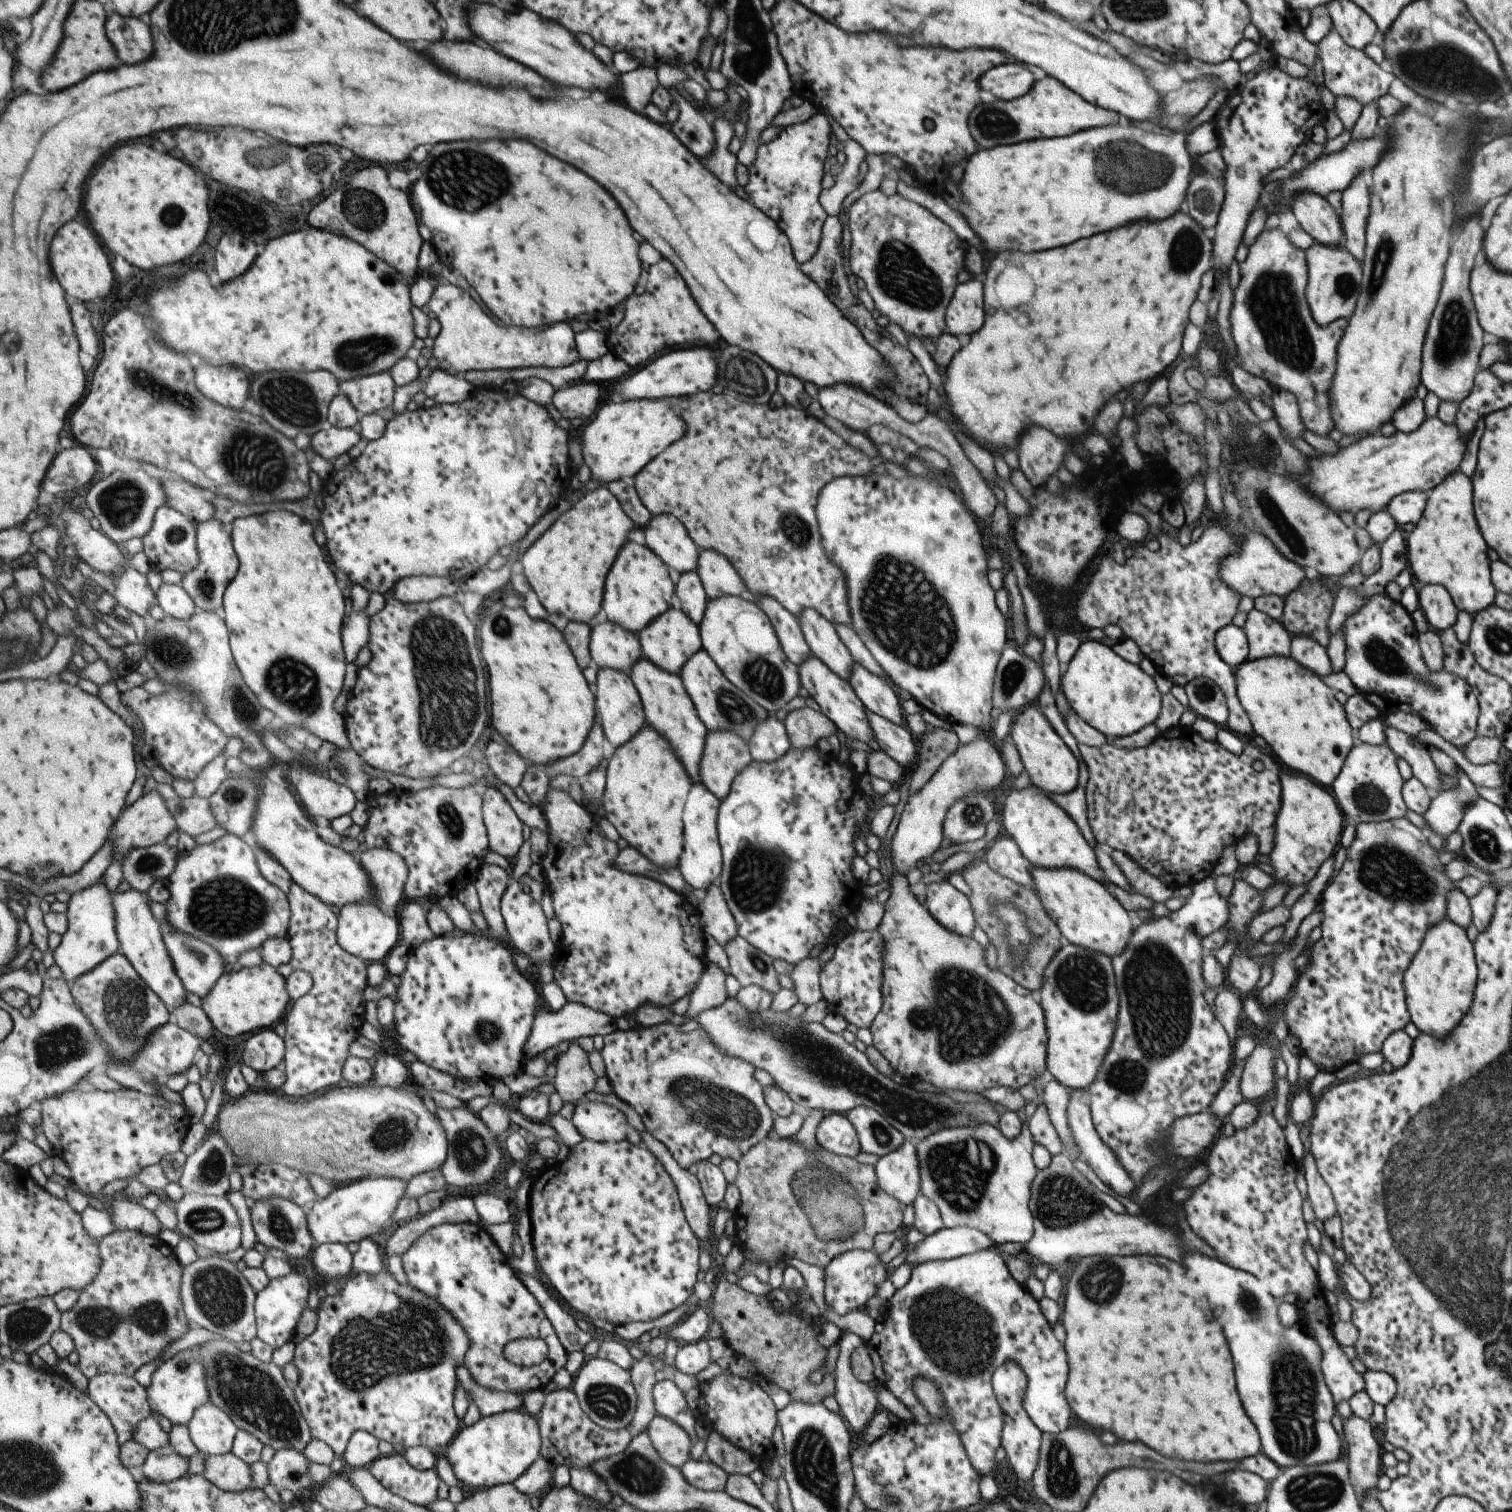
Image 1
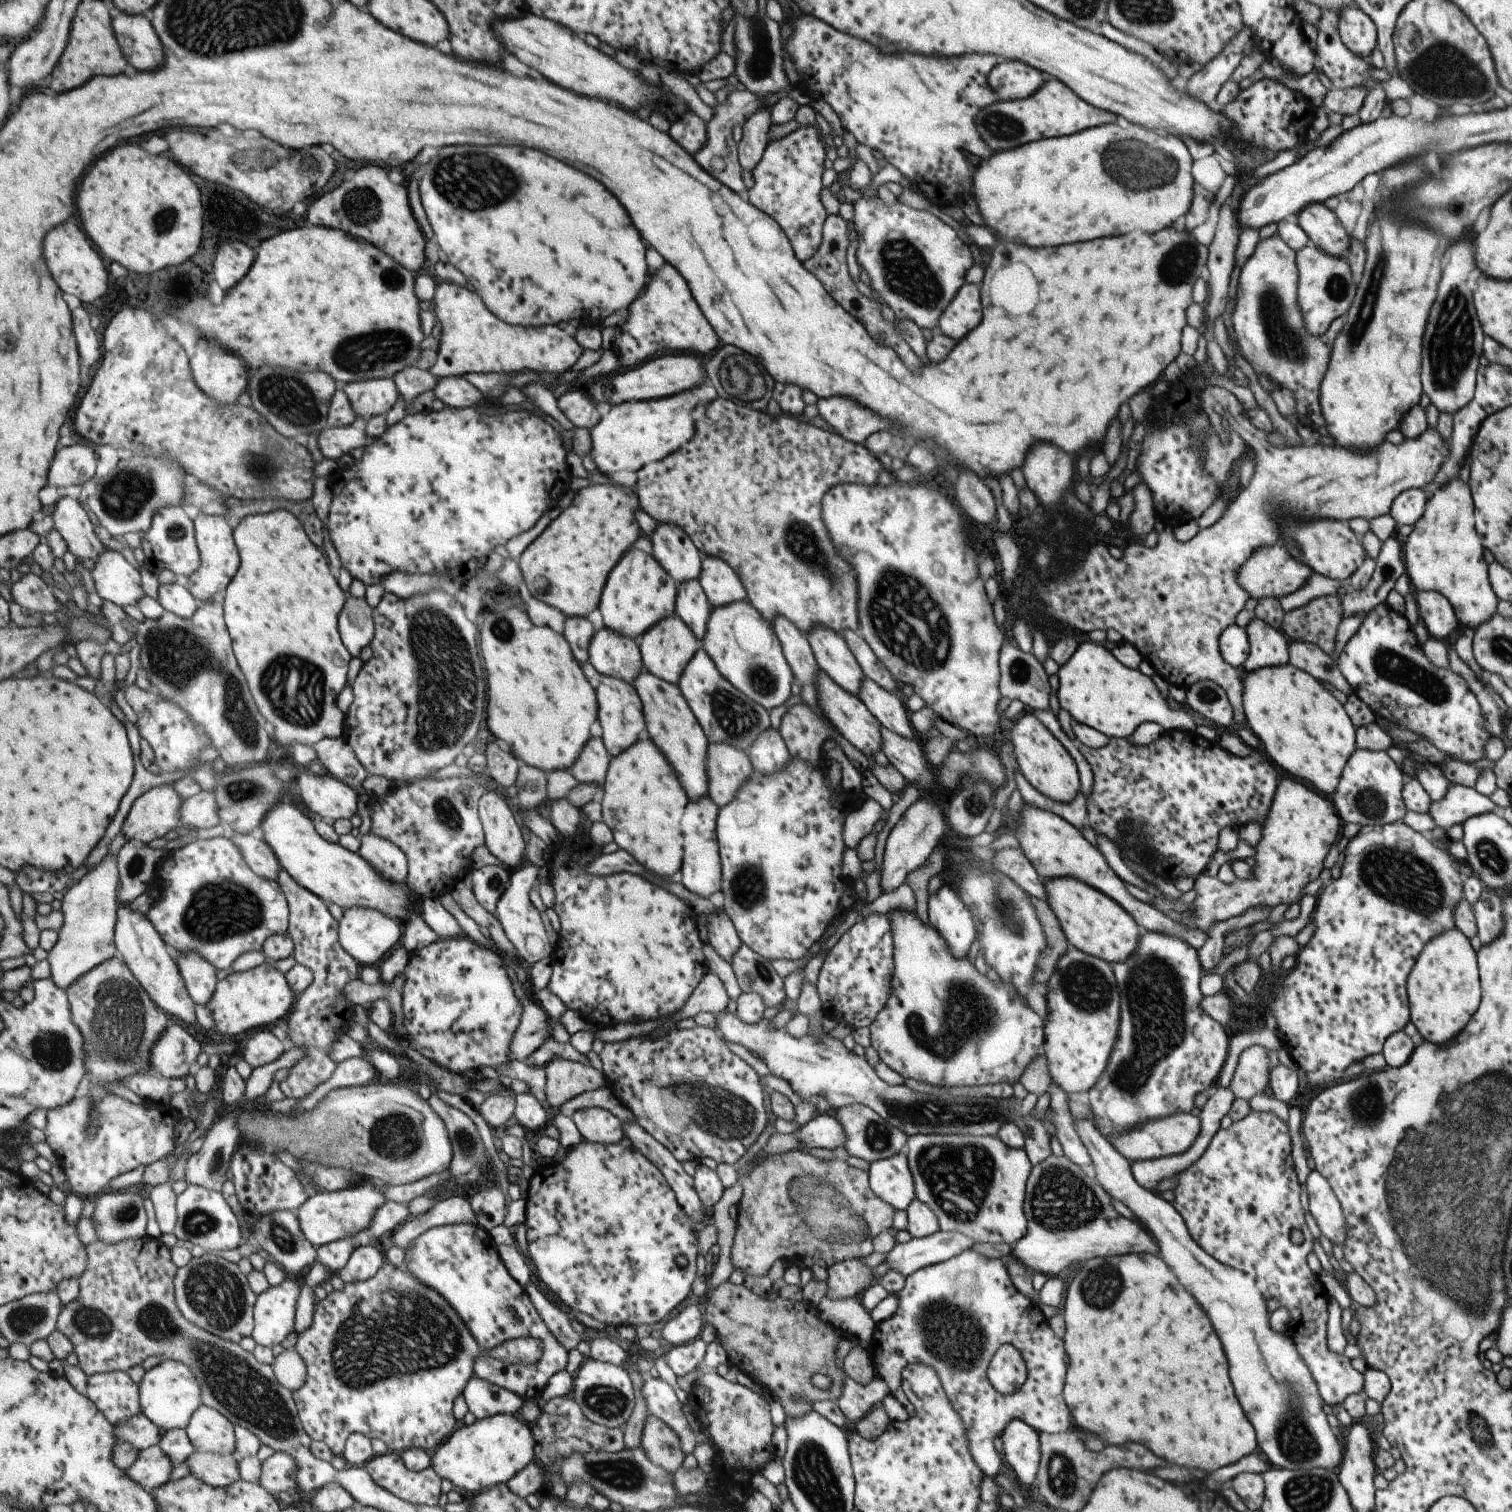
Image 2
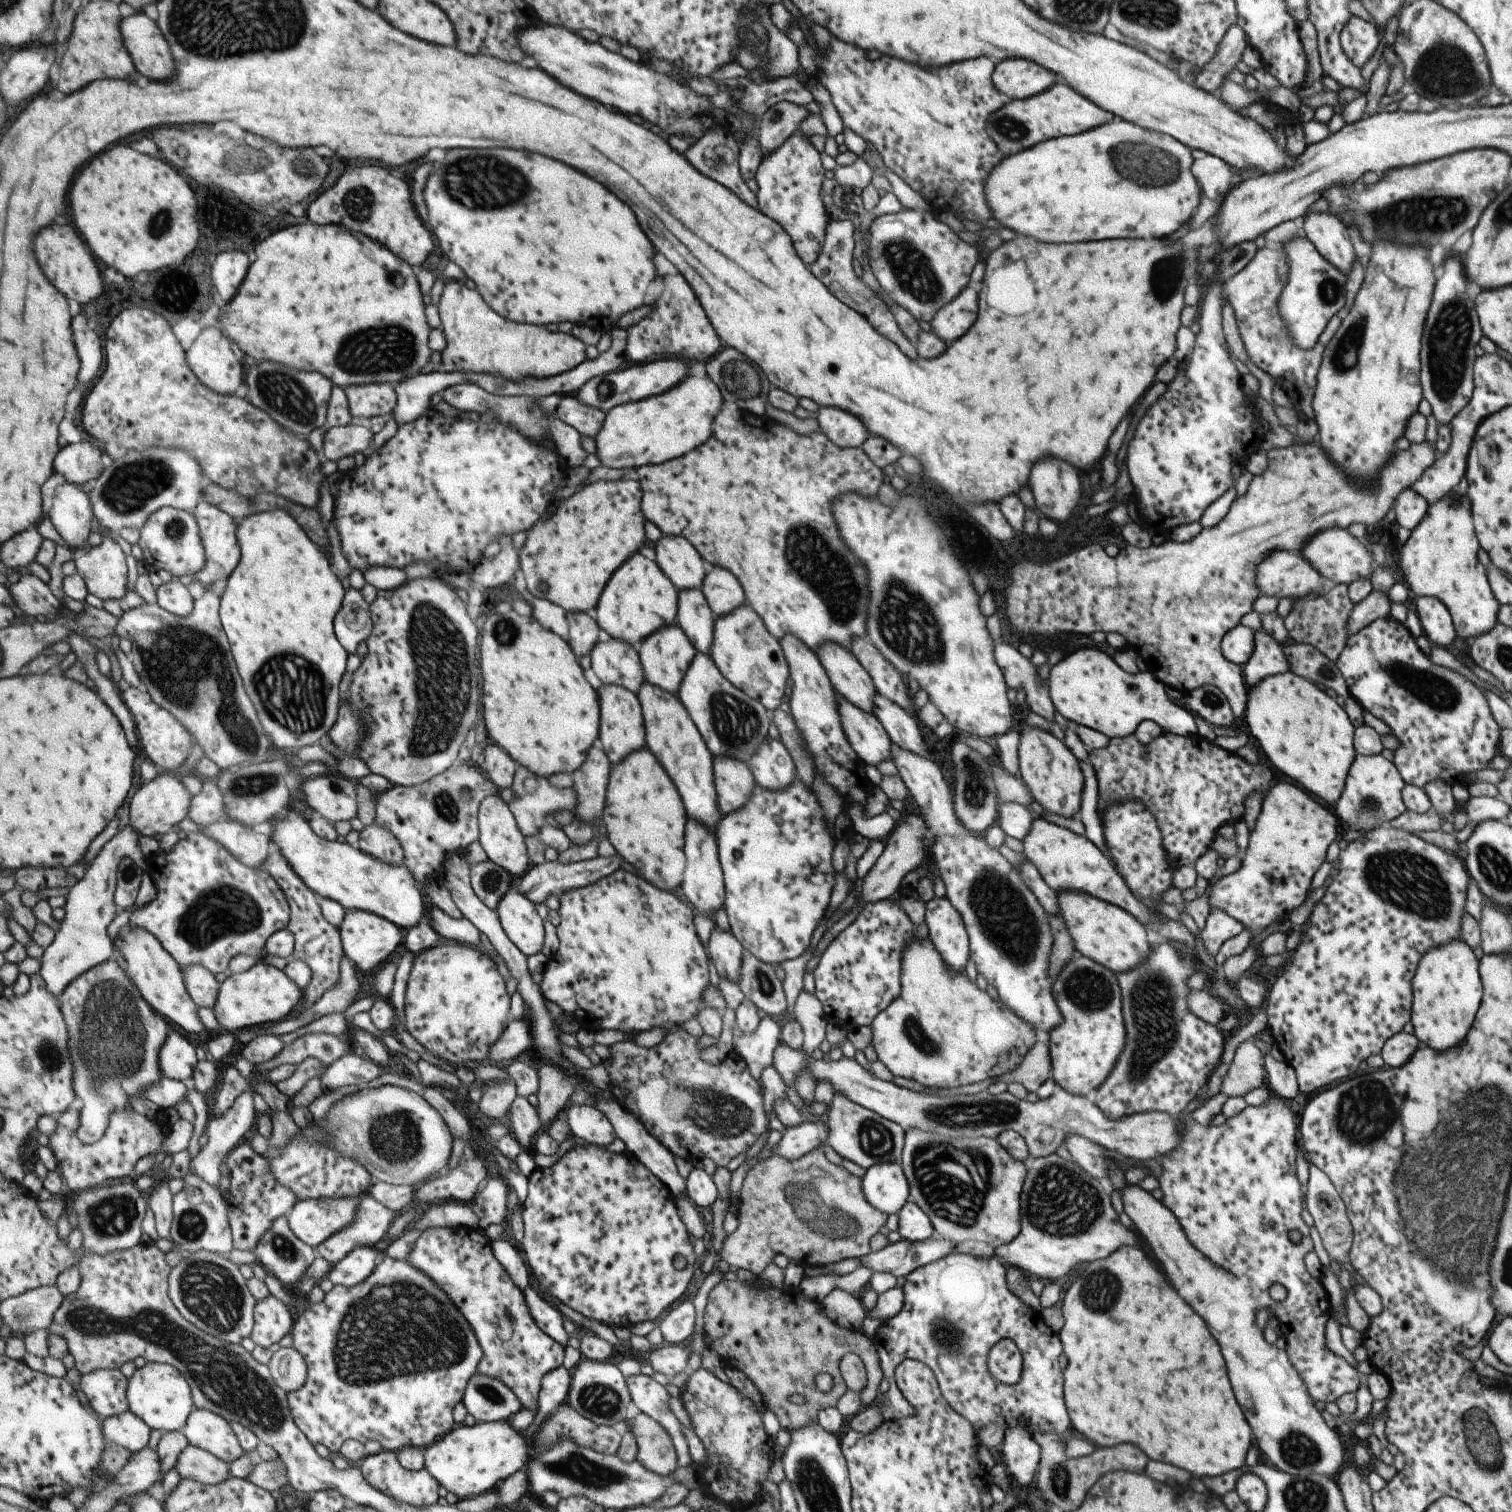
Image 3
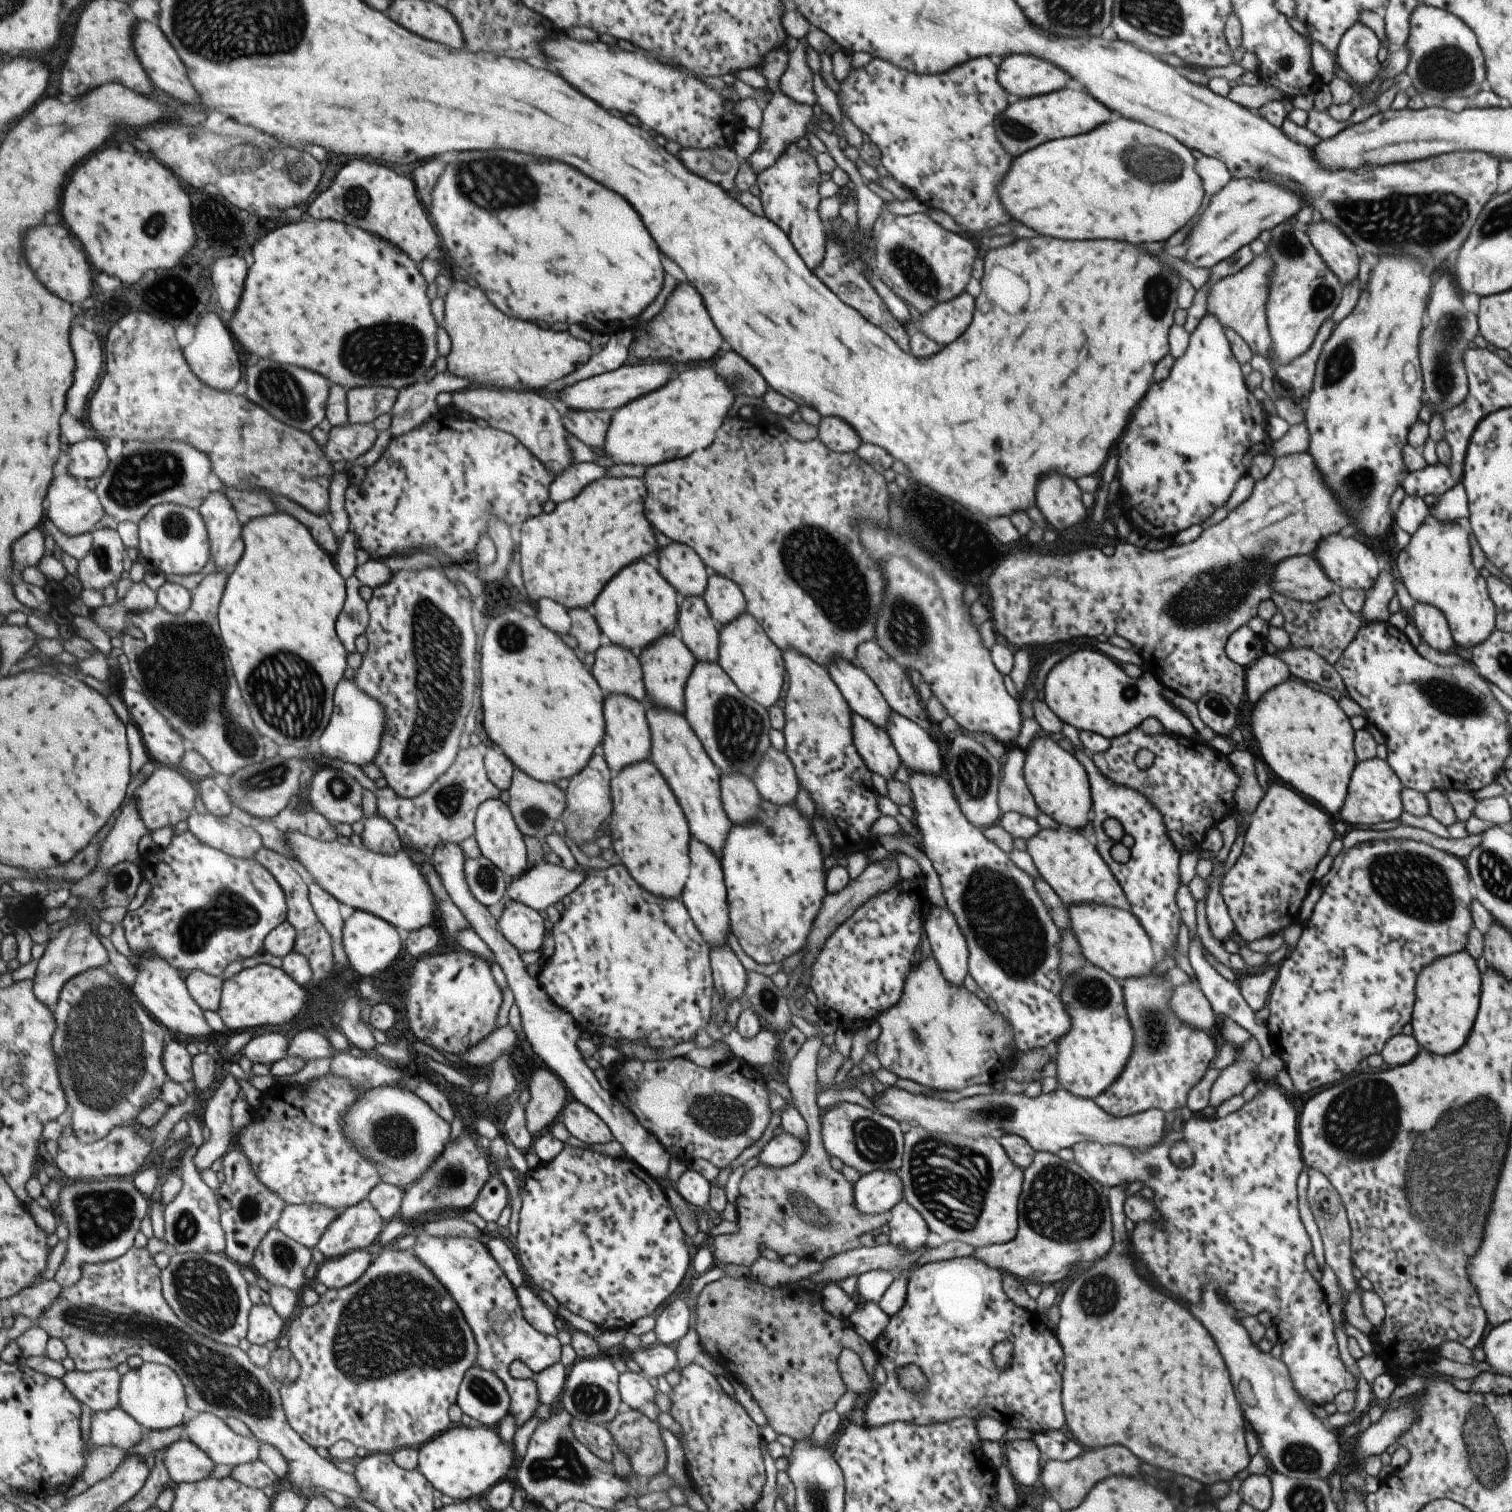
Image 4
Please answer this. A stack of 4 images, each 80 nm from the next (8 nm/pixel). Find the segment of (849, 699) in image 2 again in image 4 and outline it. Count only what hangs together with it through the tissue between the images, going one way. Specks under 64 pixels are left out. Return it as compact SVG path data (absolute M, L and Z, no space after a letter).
M851 712L850 714L853 746L861 760L870 772L875 772L882 776L887 782L889 779L894 779L893 771L899 766L900 758L895 752L895 747L891 744L889 735L883 729L876 727L872 722L866 721L866 718Z

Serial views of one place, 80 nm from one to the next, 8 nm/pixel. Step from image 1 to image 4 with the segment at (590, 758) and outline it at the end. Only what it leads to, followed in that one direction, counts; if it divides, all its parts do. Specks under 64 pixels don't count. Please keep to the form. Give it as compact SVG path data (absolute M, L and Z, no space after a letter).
M600 750L595 753L590 765L581 774L577 774L570 780L567 790L567 808L562 814L562 822L574 850L584 843L595 842L595 839L599 837L599 826L607 818L613 816L612 782L614 777L612 768L607 764L606 757Z

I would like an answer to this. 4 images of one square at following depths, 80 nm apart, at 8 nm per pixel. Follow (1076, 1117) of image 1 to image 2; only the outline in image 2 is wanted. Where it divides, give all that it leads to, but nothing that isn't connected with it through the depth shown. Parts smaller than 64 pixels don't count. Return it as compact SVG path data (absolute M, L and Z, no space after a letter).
M1072 1120L1073 1129L1083 1142L1095 1171L1095 1179L1105 1193L1127 1207L1134 1219L1151 1232L1159 1244L1159 1256L1173 1272L1179 1272L1181 1284L1193 1294L1211 1320L1219 1336L1225 1356L1229 1360L1229 1378L1251 1422L1256 1444L1271 1463L1271 1467L1285 1470L1337 1470L1342 1452L1326 1422L1327 1407L1319 1398L1315 1380L1299 1358L1295 1344L1287 1332L1269 1328L1269 1310L1252 1274L1245 1274L1214 1260L1191 1240L1183 1220L1170 1203L1149 1190L1141 1188L1132 1178L1132 1165L1099 1134L1092 1122Z

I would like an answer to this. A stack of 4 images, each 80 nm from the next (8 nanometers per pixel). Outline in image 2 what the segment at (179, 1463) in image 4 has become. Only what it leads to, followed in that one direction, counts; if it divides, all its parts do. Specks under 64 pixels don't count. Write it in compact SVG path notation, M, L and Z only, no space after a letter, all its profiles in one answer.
M195 1450L186 1464L191 1475L213 1487L231 1486L241 1480L238 1456Z

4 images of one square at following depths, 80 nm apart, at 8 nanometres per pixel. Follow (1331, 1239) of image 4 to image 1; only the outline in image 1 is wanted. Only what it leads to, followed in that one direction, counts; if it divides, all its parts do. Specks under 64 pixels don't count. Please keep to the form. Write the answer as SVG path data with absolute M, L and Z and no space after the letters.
M1311 1151L1302 1156L1304 1180L1306 1182L1307 1198L1312 1206L1315 1218L1323 1222L1336 1213L1336 1206L1329 1187L1319 1174Z

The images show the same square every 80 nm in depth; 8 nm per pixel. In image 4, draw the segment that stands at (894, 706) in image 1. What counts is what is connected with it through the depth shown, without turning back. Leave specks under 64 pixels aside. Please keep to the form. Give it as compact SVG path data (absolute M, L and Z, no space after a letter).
M891 711L884 730L905 768L939 775L941 761L937 745L918 724Z

